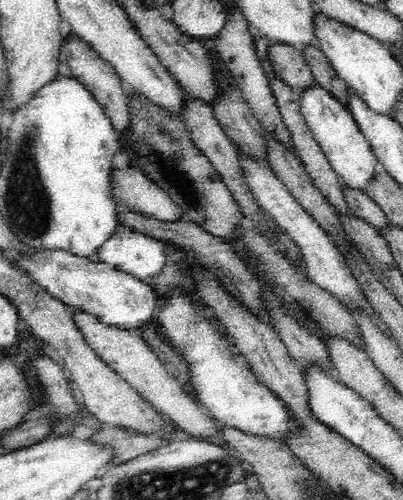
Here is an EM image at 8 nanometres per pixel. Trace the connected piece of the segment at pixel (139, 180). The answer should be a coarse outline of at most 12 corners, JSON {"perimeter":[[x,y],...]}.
{"perimeter":[[141,170],[112,172],[131,211],[184,220],[180,206]]}

